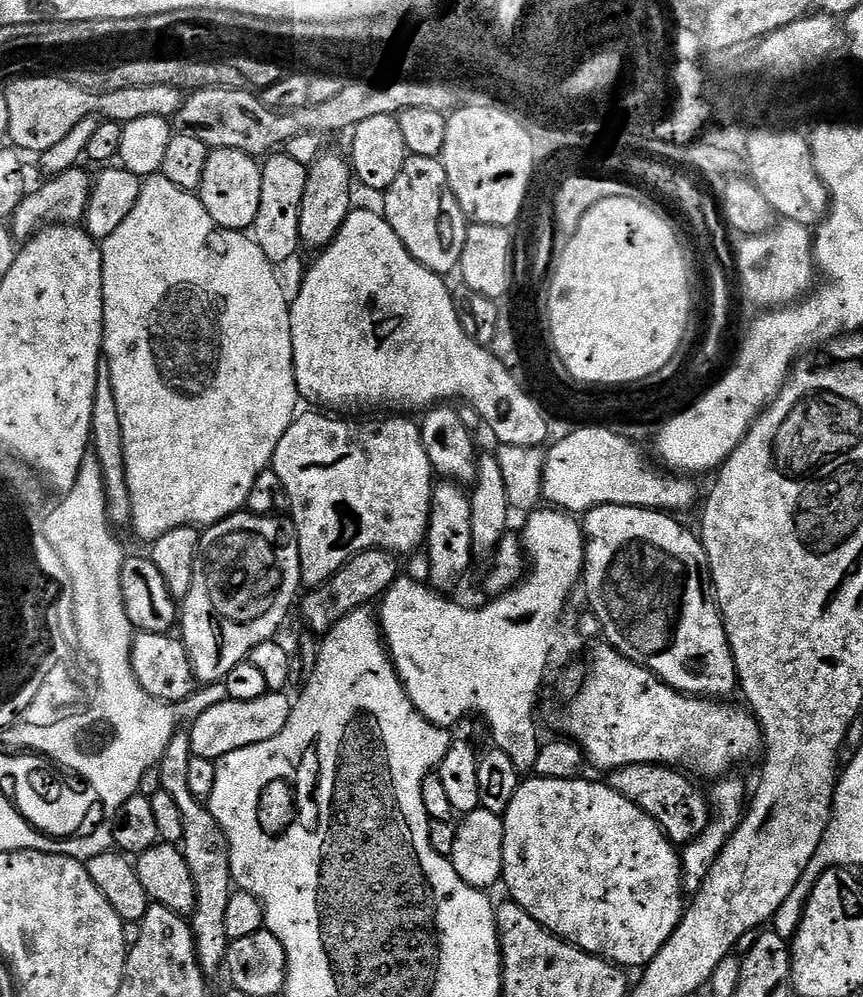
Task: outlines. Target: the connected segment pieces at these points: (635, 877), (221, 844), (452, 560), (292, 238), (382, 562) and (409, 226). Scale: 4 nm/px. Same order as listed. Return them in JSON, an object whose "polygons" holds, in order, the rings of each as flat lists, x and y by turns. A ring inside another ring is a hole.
{"polygons":[[[528,778,520,783,518,790,514,794,514,798,510,802,510,806,504,811,502,817,504,821,504,874,502,877,503,887,508,887,511,903,522,906,522,910,526,910,526,914,530,914,530,918,534,918,534,922,538,922,547,932,552,932,555,936,560,937,561,940,568,944,573,944,576,948,580,948,583,952,590,953,591,956,601,956,602,959,607,960,610,964,615,964,625,970,643,969,649,962,658,954,658,950,662,950,662,946,669,940,676,932,676,927,680,925,680,918,686,911,686,899,684,900,684,879,685,873,682,871,682,856,678,851,677,845,673,844,667,836,654,822,654,818,650,818,638,806,634,806,634,802,630,802,626,798,622,798,622,794,618,794,614,789,609,788,607,783,600,782,600,784,591,784,588,778,581,778,579,780,542,780,539,778]],[[177,730,169,735,158,760,161,786,171,794,182,813,183,842,181,851,190,867,195,886,195,910,190,917,192,936,195,938,196,958,205,975,212,976,223,967,227,959,229,939,226,934,226,909,232,893,234,881,229,864,229,842,220,823,214,818,207,805,200,804,187,785,187,772,192,761,192,747,188,732]],[[441,479,432,490,432,513,428,519,428,577,427,583,438,592,452,594,464,580,468,567,474,564,469,493,455,480]],[[272,154,263,161,262,198,258,206,258,218,254,225,254,239,273,265,281,266,280,264,286,263,295,254,296,248,301,247,300,211,307,177,308,168,293,156]],[[383,550,359,552,351,560,347,560,326,583,311,589,307,593,308,597,299,601,298,612,300,608,300,616,304,619,303,627,313,634,326,634,342,618,363,609,367,605,364,603,367,602,368,596,383,597,398,578,396,560,397,557,393,553]],[[409,155,402,174,394,178,382,200,384,219,419,264,437,274,455,273,459,269,469,221,458,206,458,198,454,198,454,190,450,190,441,160,435,156]]]}

